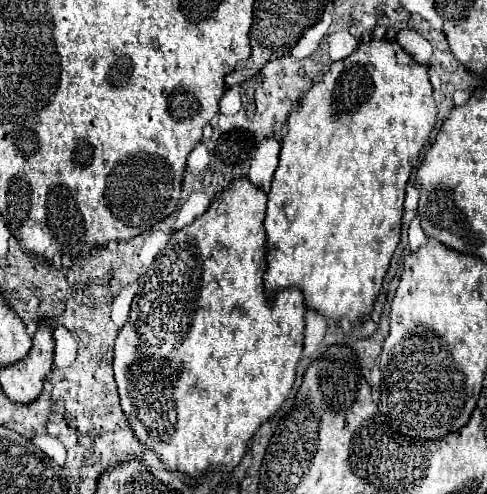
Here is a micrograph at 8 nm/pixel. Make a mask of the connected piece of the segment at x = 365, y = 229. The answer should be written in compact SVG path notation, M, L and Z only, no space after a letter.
M370 39L362 43L350 57L330 65L322 81L314 83L312 89L302 97L300 105L290 113L288 133L282 139L280 163L272 179L272 189L268 193L268 209L266 209L266 221L264 221L266 263L268 263L268 269L264 273L264 285L268 291L268 297L276 295L282 289L298 287L304 295L306 307L320 313L324 319L340 321L342 317L346 317L352 325L358 325L366 317L370 317L374 309L374 301L382 289L384 275L388 271L392 253L400 243L400 219L404 215L404 209L402 209L404 187L408 183L410 171L419 163L422 149L428 143L430 133L434 129L434 123L436 123L436 103L432 97L432 85L428 81L428 69L424 65L418 65L414 59L410 59L394 39L382 39L382 41Z

